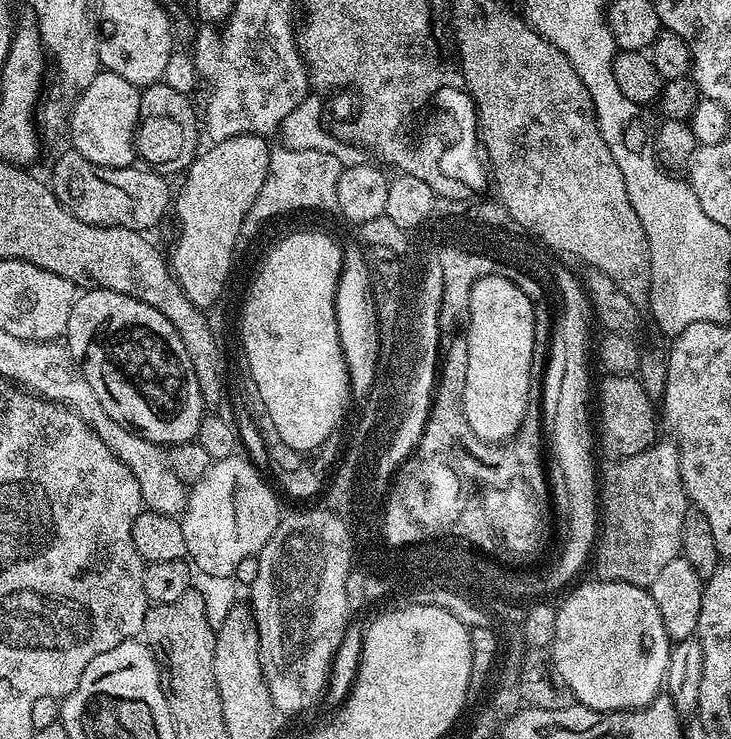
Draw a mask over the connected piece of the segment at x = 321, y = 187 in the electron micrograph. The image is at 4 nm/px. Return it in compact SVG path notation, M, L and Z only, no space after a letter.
M318 150L273 151L266 182L262 182L262 190L258 198L254 198L254 206L250 206L242 222L241 237L248 238L254 235L267 220L272 220L275 216L284 216L287 212L304 212L307 208L335 209L341 171L342 165L338 158L334 158L334 154L322 154Z

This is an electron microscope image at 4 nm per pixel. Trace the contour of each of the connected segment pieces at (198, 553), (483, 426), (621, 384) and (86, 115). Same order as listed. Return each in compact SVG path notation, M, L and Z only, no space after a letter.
M240 454L222 458L208 467L197 484L191 485L188 504L179 517L182 535L186 538L187 559L194 565L197 573L232 576L242 558L259 557L281 519L280 504L276 501L271 486L260 477L259 470L250 461L243 460Z
M479 277L474 282L469 294L469 316L466 323L466 331L468 330L468 348L466 344L466 353L462 358L462 407L464 409L464 417L466 418L466 422L470 422L470 430L474 430L474 434L478 434L478 438L482 438L487 444L500 444L501 442L511 441L519 433L521 426L524 425L524 415L528 409L528 395L530 394L530 362L531 355L534 354L535 306L532 299L528 297L527 292L523 292L514 282L508 281L504 277Z
M608 374L598 384L598 444L609 448L613 457L633 456L646 450L657 439L658 412L652 401L642 390L639 379L632 374Z
M101 71L86 86L86 90L80 92L80 96L72 105L72 115L68 121L68 132L72 136L71 147L86 162L94 162L94 166L106 166L107 168L130 168L137 163L136 155L136 123L140 120L140 94L141 89L135 84L126 82L119 74Z

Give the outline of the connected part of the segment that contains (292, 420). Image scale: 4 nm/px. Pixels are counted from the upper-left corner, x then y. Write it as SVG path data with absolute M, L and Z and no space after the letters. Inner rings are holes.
M292 232L277 248L272 248L268 252L268 257L264 260L264 265L260 268L260 273L256 276L256 281L252 284L252 289L248 292L248 301L244 304L244 313L240 316L240 340L244 343L243 359L248 361L248 369L254 378L254 383L258 386L258 394L262 394L262 402L266 402L266 410L270 418L274 421L274 427L282 437L282 442L290 446L295 452L309 454L315 451L318 446L330 434L341 427L340 419L344 416L344 407L350 401L350 389L348 386L348 367L342 354L340 345L340 335L338 334L338 322L336 321L336 287L340 281L340 261L342 259L341 245L336 245L324 232Z

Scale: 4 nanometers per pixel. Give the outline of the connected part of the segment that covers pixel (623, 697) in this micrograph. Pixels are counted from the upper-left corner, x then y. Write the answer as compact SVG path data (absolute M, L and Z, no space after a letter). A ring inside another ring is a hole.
M593 579L593 584L580 584L556 608L556 624L550 643L550 663L564 687L572 691L573 697L583 707L593 708L599 712L625 712L628 708L644 708L654 697L661 695L668 675L668 659L672 653L672 644L666 634L666 626L662 616L658 614L658 606L654 606L654 598L648 588L639 588L633 584L619 584L617 580Z

